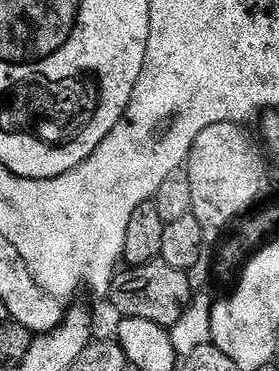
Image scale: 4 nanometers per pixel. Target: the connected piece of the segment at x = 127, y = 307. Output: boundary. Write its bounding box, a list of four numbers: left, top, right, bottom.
[108,261,191,329]

